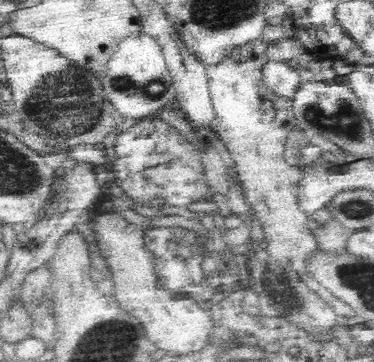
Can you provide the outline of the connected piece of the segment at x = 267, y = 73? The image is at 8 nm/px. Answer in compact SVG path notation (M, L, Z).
M267 61L263 65L261 78L263 84L279 97L292 100L295 91L299 89L305 70L302 68L293 69L287 62Z

